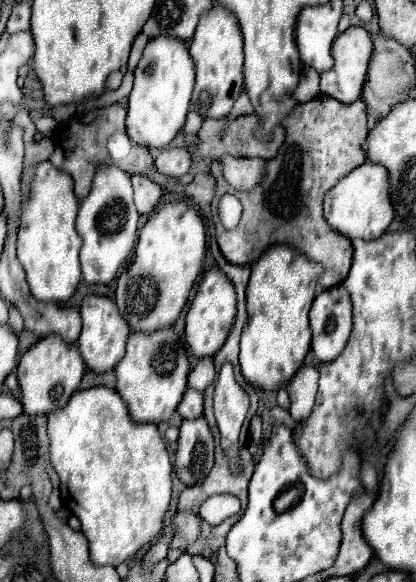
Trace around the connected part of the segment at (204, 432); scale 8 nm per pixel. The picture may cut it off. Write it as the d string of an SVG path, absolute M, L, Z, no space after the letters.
M203 416L197 420L183 420L175 452L177 478L183 484L193 486L207 478L211 466L213 466L213 436L207 426L207 420Z

